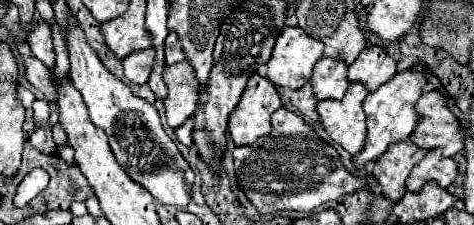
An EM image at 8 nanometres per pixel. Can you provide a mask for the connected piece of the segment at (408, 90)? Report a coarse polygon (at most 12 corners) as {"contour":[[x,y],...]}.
{"contour":[[428,72],[396,74],[364,98],[356,168],[410,138]]}

